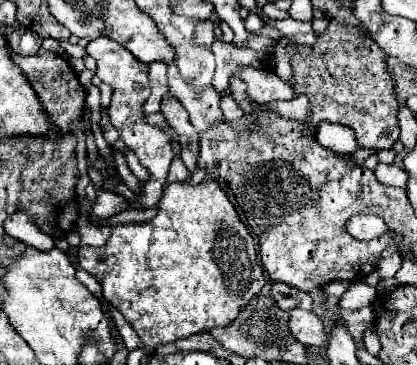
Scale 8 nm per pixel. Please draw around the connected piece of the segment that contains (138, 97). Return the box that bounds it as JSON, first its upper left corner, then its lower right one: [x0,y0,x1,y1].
[85,36,173,210]

